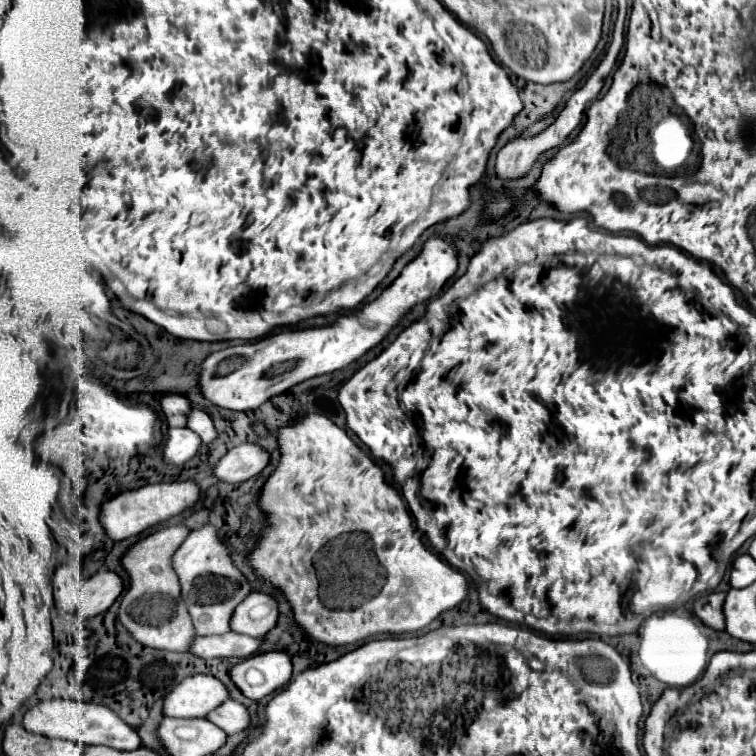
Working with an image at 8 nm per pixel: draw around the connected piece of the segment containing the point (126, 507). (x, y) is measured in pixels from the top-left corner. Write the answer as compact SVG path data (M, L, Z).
M192 480L148 484L148 486L142 486L136 490L122 492L122 494L110 498L108 502L104 502L100 522L112 540L126 540L126 538L132 538L132 536L138 536L138 534L150 530L152 526L156 526L160 522L166 522L166 520L178 516L186 508L192 508L198 502L198 498L200 498L200 486Z

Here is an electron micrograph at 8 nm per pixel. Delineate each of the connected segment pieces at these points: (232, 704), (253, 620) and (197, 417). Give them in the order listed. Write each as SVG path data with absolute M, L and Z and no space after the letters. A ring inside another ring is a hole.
M226 700L222 706L208 714L208 720L220 726L226 734L238 734L250 726L250 712L244 704L236 700Z
M252 592L234 612L232 630L248 636L266 636L278 622L278 600L264 592Z
M194 408L190 412L190 416L188 416L188 428L192 428L202 438L204 444L210 444L210 442L214 442L218 438L218 430L216 430L210 414L204 412L204 410L196 410Z

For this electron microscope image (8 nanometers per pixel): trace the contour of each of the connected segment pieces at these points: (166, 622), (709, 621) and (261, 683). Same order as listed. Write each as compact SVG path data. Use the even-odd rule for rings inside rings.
M186 526L162 528L136 542L122 558L122 564L130 574L130 586L122 596L118 618L128 632L148 648L188 652L190 644L196 640L194 624L190 624L190 614L186 612L186 602L182 600L178 588L178 576L174 576L174 568L170 564L170 556L178 550L178 544L182 544L188 534L190 528Z
M726 592L704 594L694 602L694 612L706 626L714 630L724 630L726 628L726 622L724 622L726 616L722 616L724 600L726 600Z
M282 652L256 654L232 668L232 680L246 698L262 700L292 680L294 666Z

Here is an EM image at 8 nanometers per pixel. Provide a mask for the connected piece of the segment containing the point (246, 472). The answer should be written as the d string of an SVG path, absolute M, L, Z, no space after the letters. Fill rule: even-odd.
M242 444L232 448L214 468L214 474L222 482L240 484L258 476L270 462L272 454L256 444Z

